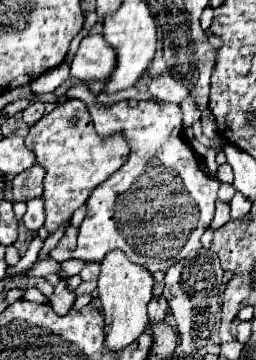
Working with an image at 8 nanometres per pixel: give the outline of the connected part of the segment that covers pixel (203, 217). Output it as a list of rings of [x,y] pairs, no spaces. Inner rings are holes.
[[[75,83],[67,91],[67,97],[81,99],[87,103],[95,129],[101,137],[107,137],[113,133],[125,133],[127,143],[131,147],[131,155],[127,163],[91,193],[87,201],[89,213],[79,227],[77,247],[71,257],[81,261],[101,261],[109,251],[119,249],[129,257],[131,263],[145,265],[151,273],[155,273],[155,271],[167,271],[171,265],[175,265],[175,261],[187,257],[187,253],[201,249],[201,235],[209,229],[211,219],[215,215],[217,189],[221,183],[209,177],[201,169],[199,159],[195,157],[191,145],[185,141],[183,113],[179,105],[139,101],[137,107],[131,107],[127,101],[119,101],[119,103],[113,103],[111,107],[105,107],[97,103],[95,95],[87,89],[85,83]]]

